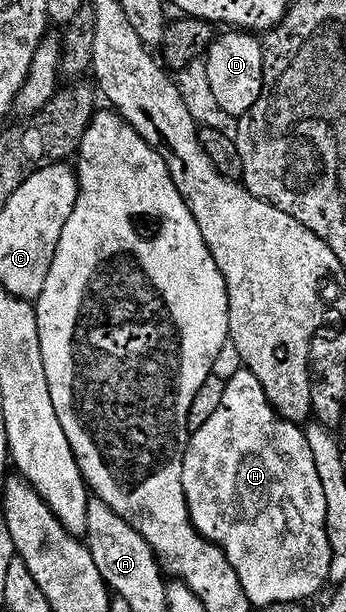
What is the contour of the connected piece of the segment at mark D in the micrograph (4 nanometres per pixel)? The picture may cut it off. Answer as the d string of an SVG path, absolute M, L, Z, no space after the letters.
M230 29L225 32L227 35L219 34L210 45L210 50L204 56L206 63L206 83L210 86L210 95L218 102L218 107L226 115L241 117L256 105L256 101L262 92L264 81L264 57L262 56L262 44L253 34L241 29Z

